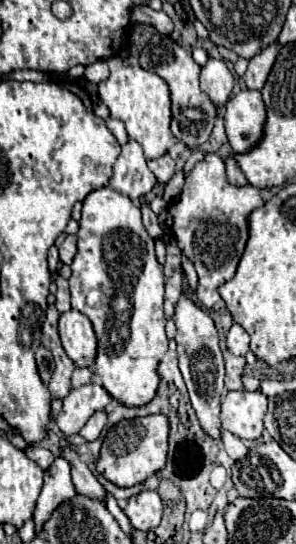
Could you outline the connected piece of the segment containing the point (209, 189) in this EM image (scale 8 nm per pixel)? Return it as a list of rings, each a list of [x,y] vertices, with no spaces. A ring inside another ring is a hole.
[[[206,154],[206,158],[198,162],[186,176],[186,184],[178,202],[168,208],[174,218],[172,232],[176,244],[192,260],[198,272],[196,294],[208,310],[218,312],[224,308],[218,288],[236,274],[248,242],[248,216],[260,206],[264,206],[264,200],[258,188],[252,184],[232,186],[226,180],[224,160],[216,154]]]

